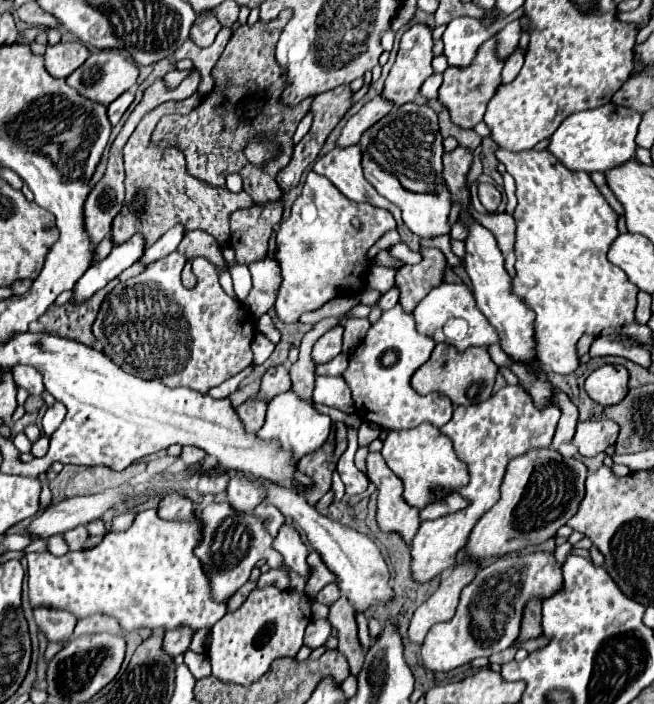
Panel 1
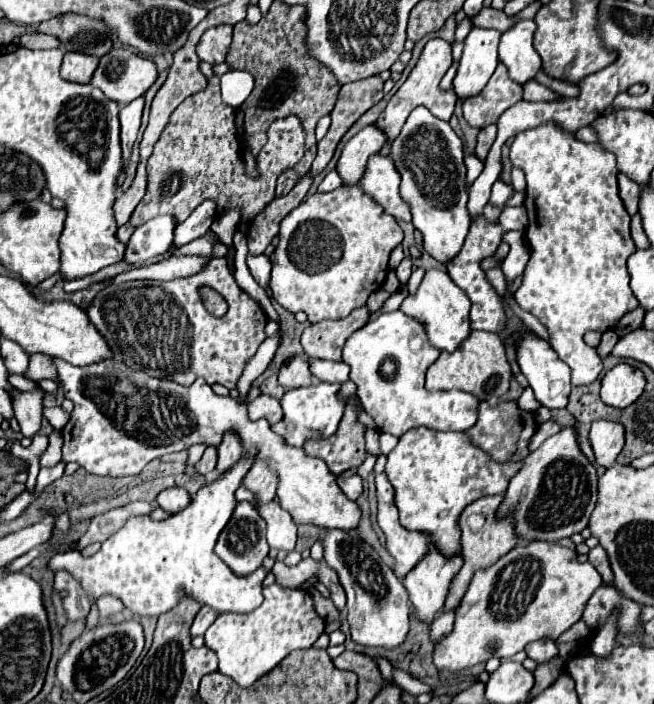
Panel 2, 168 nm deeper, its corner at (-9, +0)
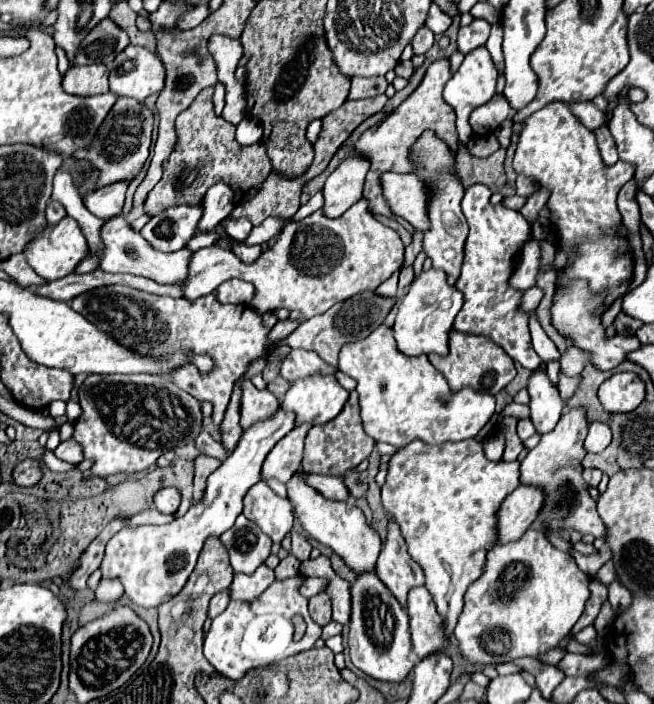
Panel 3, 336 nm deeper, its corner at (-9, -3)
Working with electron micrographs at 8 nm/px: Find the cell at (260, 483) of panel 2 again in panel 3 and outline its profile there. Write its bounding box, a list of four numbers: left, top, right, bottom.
[261,425,311,483]

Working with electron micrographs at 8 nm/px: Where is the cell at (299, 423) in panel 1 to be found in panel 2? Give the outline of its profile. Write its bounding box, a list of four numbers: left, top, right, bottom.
[271,382,345,448]

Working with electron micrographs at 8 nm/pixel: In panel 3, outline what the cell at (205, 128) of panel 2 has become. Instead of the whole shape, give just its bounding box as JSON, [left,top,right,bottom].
[145,87,271,217]

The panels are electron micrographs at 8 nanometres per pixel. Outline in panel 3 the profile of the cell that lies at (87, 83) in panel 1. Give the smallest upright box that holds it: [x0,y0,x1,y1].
[109,45,165,101]

